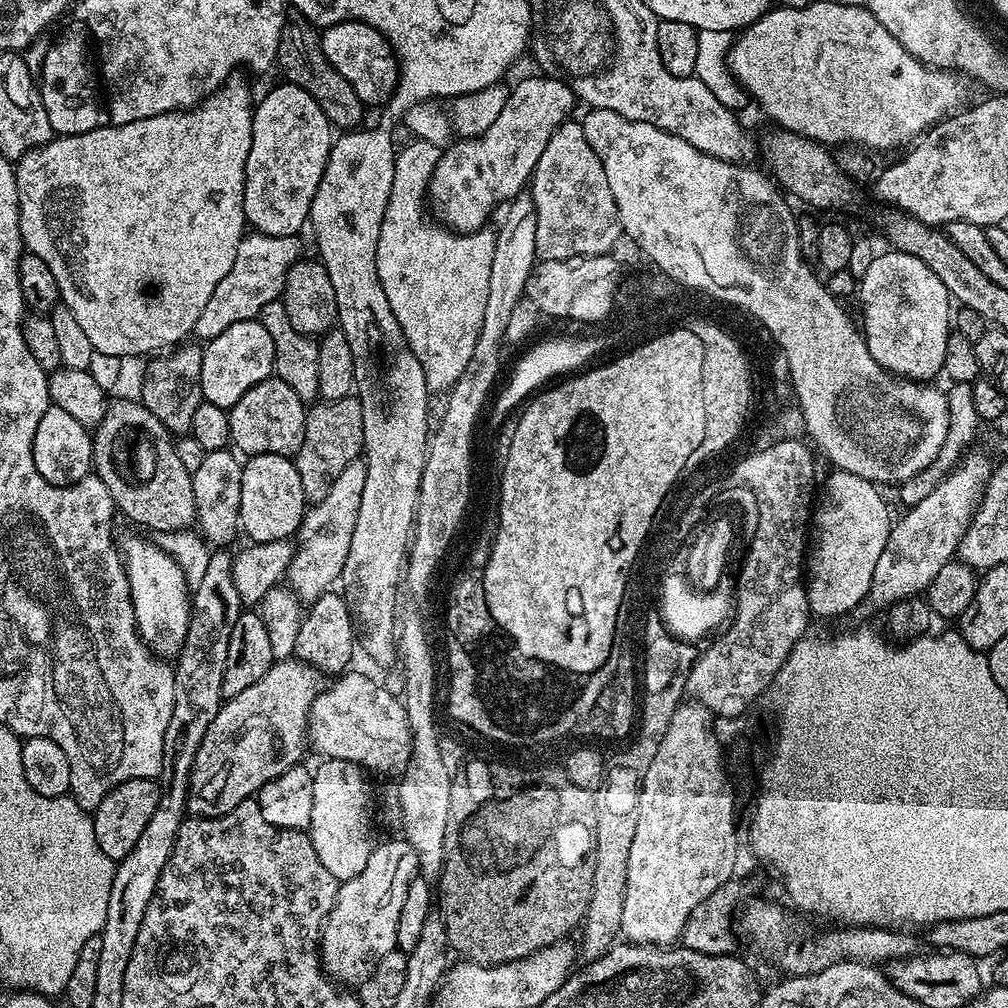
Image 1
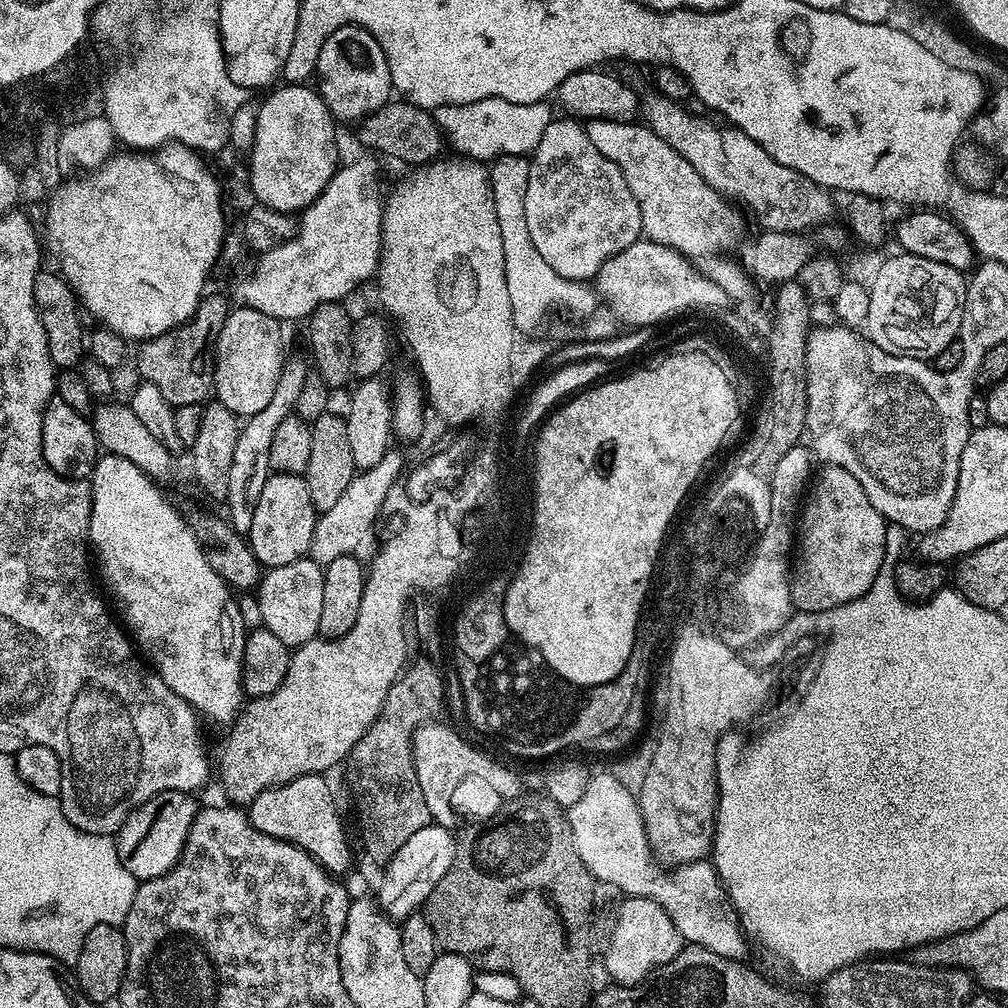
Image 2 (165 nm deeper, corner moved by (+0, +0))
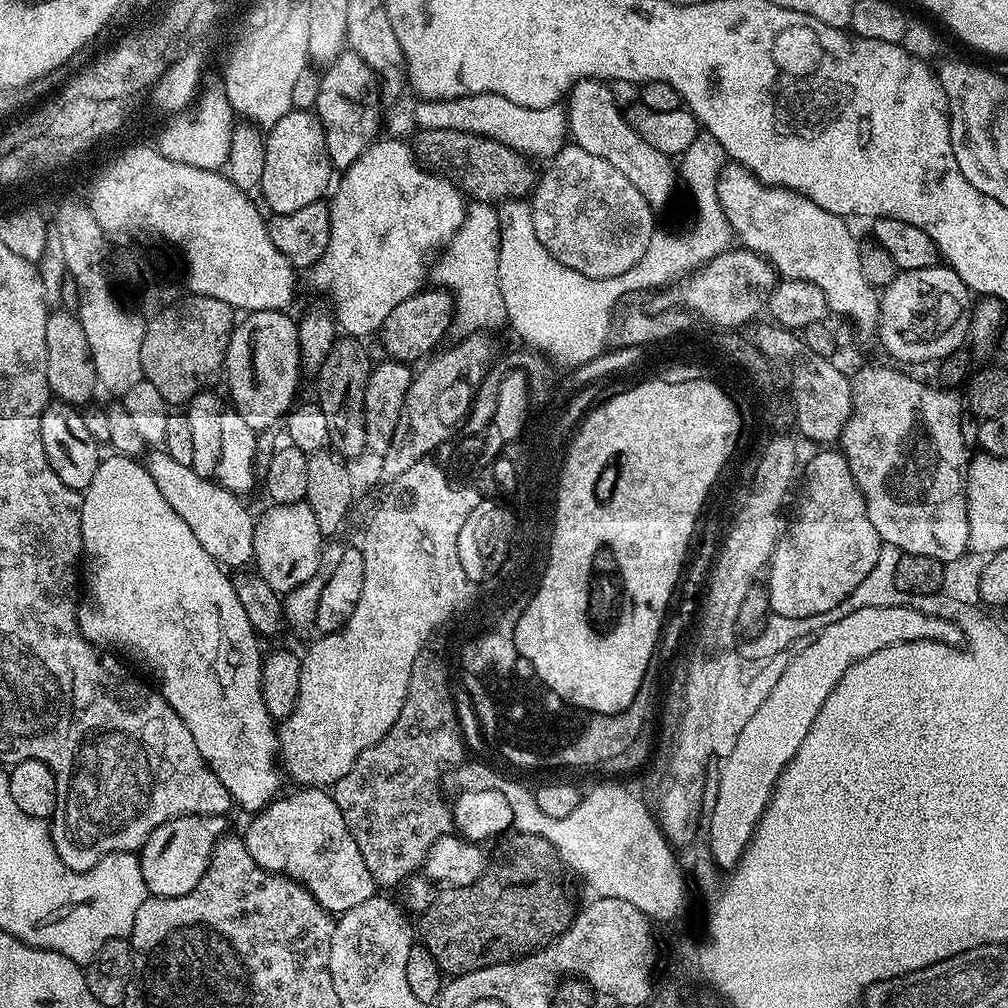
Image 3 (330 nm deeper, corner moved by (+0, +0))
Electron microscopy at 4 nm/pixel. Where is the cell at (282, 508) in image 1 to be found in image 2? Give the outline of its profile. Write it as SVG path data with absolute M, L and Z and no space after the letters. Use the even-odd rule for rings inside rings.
M278 472L269 475L266 486L262 486L258 506L254 506L254 522L250 522L246 539L256 560L265 569L287 566L309 555L317 519L318 513L310 502L310 490L303 475Z

